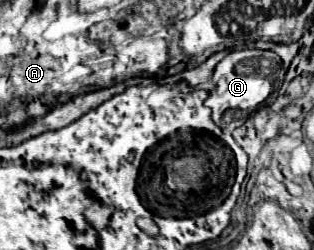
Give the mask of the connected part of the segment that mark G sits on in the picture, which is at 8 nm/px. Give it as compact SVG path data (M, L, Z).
M263 49L231 51L231 53L215 67L215 73L213 73L213 79L211 79L213 85L215 85L215 89L211 91L209 99L205 101L205 105L213 111L213 121L215 121L217 125L223 125L221 117L223 117L223 113L225 113L227 109L239 109L239 111L247 111L247 113L259 109L265 101L269 101L273 95L279 93L279 89L281 89L281 85L283 85L283 81L285 81L285 73L287 73L287 69L283 67L281 57L279 57L275 51L263 51Z

